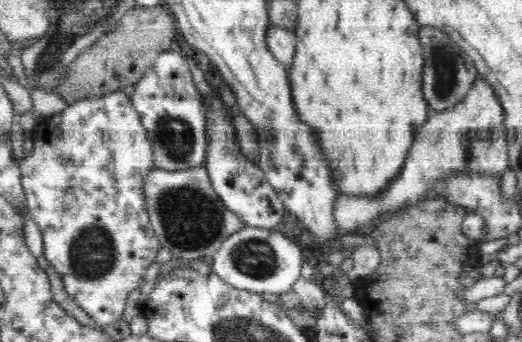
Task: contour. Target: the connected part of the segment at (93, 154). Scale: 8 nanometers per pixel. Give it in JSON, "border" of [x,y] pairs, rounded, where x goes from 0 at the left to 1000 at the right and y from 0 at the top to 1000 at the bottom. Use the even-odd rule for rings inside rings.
{"border":[[[238,266],[169,284],[100,336],[88,409],[69,409],[63,442],[36,468],[50,602],[82,690],[82,746],[119,816],[142,883],[184,939],[207,953],[234,930],[249,854],[264,842],[284,778],[310,725],[280,611],[272,538],[295,491],[295,442],[268,336]]]}

